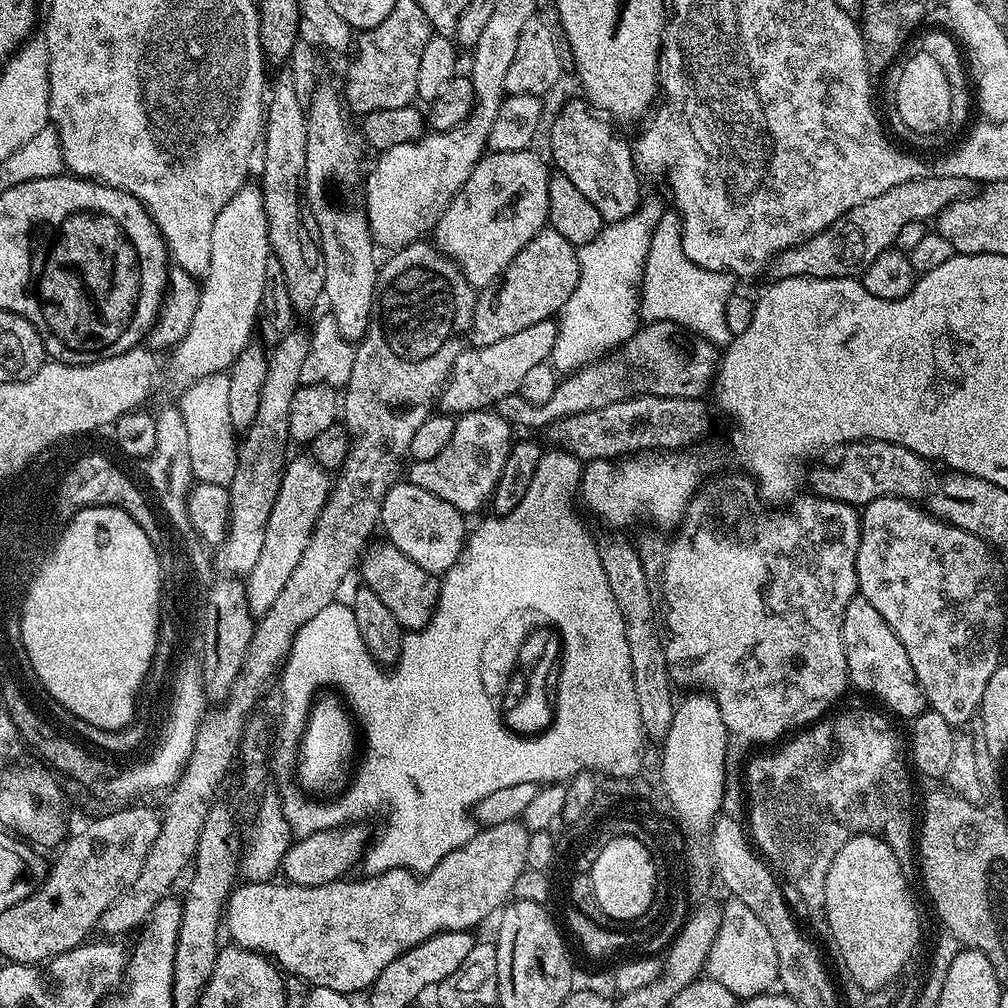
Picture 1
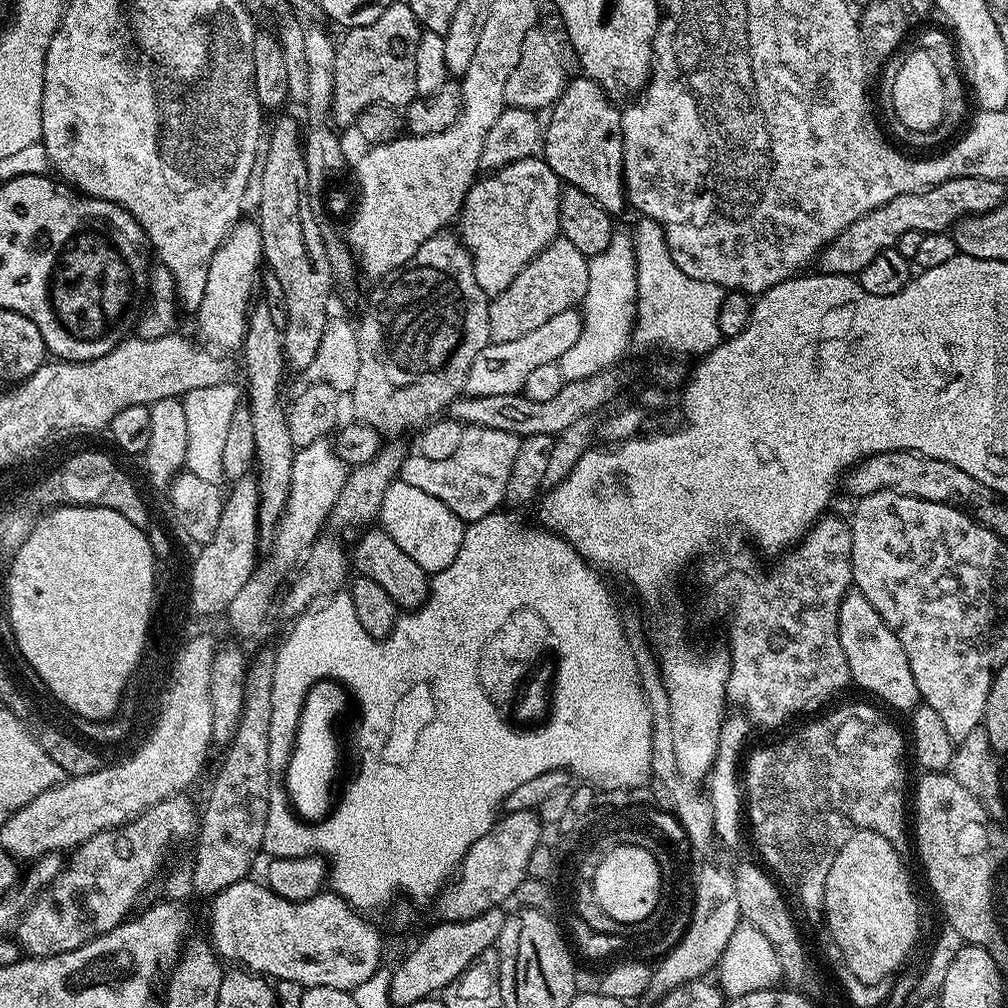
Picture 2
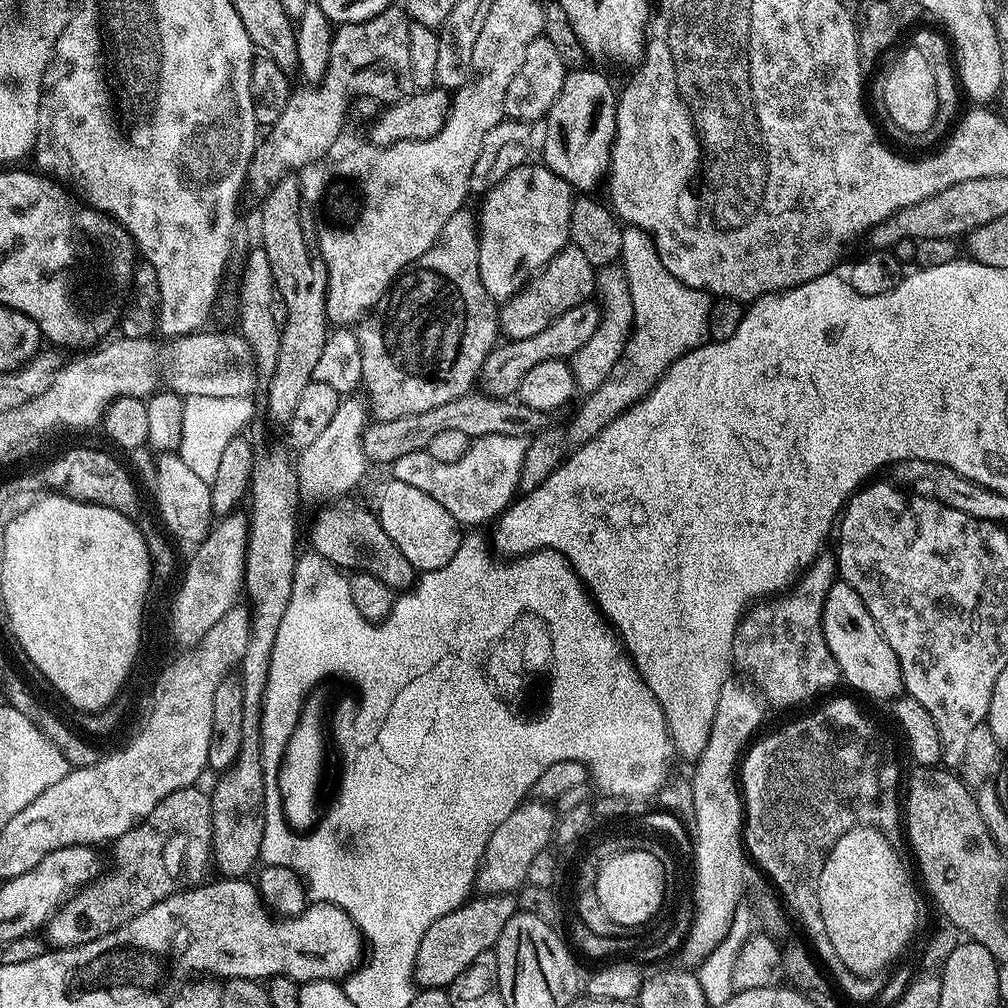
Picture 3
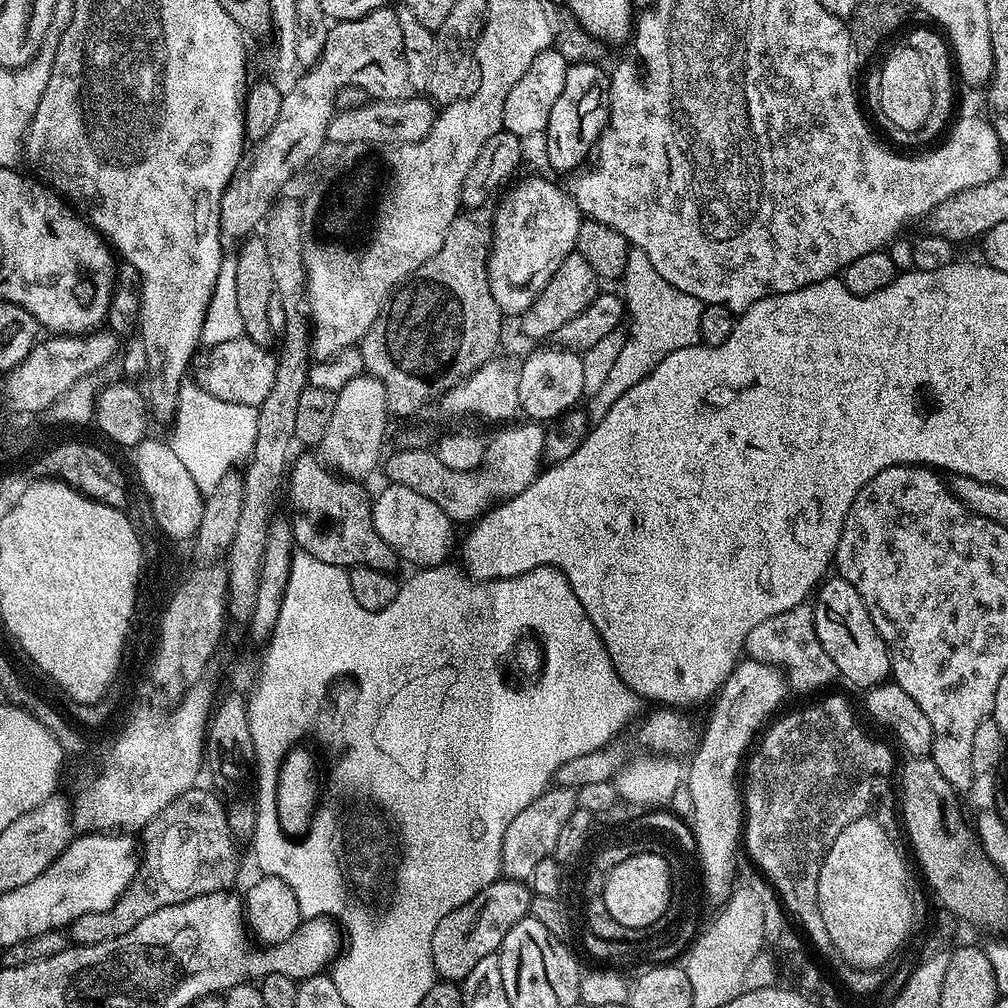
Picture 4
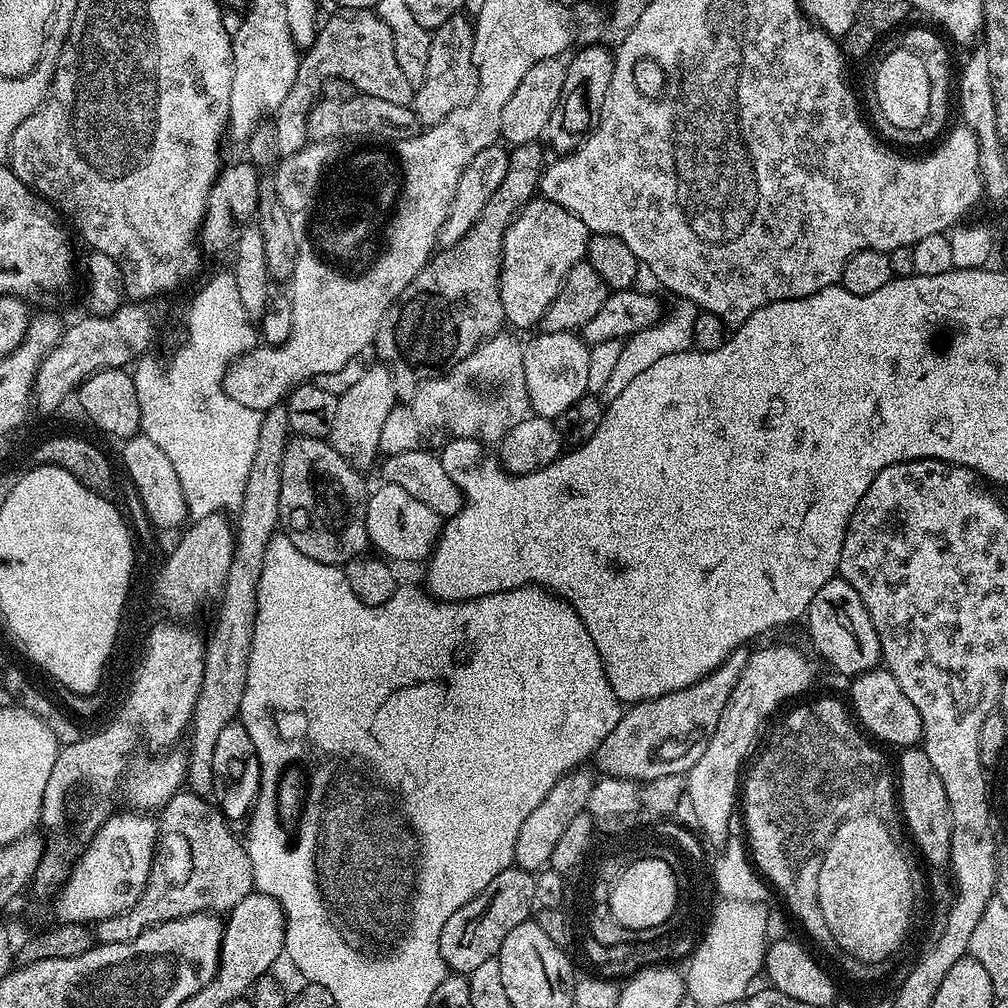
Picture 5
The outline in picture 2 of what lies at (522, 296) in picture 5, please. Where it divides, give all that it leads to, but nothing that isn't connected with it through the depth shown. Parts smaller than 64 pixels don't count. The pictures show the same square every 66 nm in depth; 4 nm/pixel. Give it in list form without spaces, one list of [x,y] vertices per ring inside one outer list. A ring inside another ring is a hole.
[[[539,155],[527,156],[497,172],[481,175],[466,194],[458,235],[474,262],[478,286],[489,296],[502,294],[528,263],[560,236],[558,202],[562,181]]]

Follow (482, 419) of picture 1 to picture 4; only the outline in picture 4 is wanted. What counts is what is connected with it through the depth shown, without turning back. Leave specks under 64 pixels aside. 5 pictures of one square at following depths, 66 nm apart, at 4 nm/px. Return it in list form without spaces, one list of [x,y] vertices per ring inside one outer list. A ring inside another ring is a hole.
[[[540,422],[516,423],[501,427],[504,429],[492,441],[487,441],[480,467],[471,472],[442,466],[435,451],[406,447],[401,447],[400,452],[383,461],[382,472],[389,476],[387,479],[391,483],[406,486],[406,490],[414,490],[414,494],[422,494],[422,498],[430,498],[430,502],[454,522],[475,522],[497,502],[522,494],[522,490],[533,484],[542,471],[545,425]]]

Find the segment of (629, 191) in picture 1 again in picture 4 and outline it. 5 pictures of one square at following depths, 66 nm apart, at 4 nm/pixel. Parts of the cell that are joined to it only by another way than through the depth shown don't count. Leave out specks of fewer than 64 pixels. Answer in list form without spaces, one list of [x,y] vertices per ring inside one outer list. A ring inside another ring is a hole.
[[[596,62],[569,63],[568,65],[566,86],[562,86],[562,94],[558,97],[558,102],[554,102],[554,110],[550,110],[548,127],[542,133],[548,164],[556,172],[575,173],[593,155],[594,146],[600,140],[600,135],[608,124],[608,82],[610,76],[607,71],[603,72],[599,66],[600,64]]]

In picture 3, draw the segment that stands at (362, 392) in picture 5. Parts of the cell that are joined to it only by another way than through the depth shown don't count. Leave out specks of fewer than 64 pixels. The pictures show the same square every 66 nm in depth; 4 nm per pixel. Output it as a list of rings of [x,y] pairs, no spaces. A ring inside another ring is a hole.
[[[348,396],[341,399],[330,426],[310,446],[299,449],[295,457],[296,477],[300,483],[301,497],[309,496],[319,502],[331,502],[349,495],[351,488],[360,484],[360,479],[370,469],[370,462],[364,457],[362,441],[364,430],[370,423],[367,403],[360,397]]]

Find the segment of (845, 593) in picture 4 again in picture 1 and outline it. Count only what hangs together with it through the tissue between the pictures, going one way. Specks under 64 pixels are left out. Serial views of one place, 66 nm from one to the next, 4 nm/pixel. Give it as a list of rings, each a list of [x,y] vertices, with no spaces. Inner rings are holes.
[[[857,595],[846,606],[842,618],[842,642],[846,654],[848,679],[851,687],[861,688],[872,696],[877,696],[886,707],[900,716],[915,718],[926,710],[924,692],[920,689],[918,678],[914,674],[914,666],[910,666],[910,657],[906,654],[906,646],[890,630],[886,618],[866,602],[866,598]]]

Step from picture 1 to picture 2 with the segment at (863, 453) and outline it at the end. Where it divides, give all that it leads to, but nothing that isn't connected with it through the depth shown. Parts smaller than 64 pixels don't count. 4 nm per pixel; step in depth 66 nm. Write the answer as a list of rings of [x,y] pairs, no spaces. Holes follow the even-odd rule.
[[[883,452],[867,456],[856,467],[848,469],[842,484],[845,489],[848,487],[852,498],[891,490],[910,498],[922,498],[939,504],[955,502],[960,506],[978,503],[980,492],[982,493],[981,484],[970,478],[966,470],[958,470],[958,466],[950,466],[950,462],[942,462],[938,458],[930,458],[917,452]]]

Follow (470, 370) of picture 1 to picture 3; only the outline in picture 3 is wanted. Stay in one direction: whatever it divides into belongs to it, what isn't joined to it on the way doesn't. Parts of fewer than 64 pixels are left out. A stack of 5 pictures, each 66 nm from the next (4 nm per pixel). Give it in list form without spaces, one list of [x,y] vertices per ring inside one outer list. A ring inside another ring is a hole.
[[[599,303],[579,304],[566,310],[566,314],[554,318],[554,322],[550,322],[546,330],[534,334],[534,338],[501,343],[492,349],[486,362],[482,362],[480,367],[478,380],[481,385],[484,383],[483,391],[496,398],[508,398],[519,393],[522,378],[526,378],[527,372],[534,370],[538,362],[568,360],[578,350],[582,350],[582,346],[586,346],[590,338],[594,338],[594,330],[598,330],[601,319],[602,308]]]

